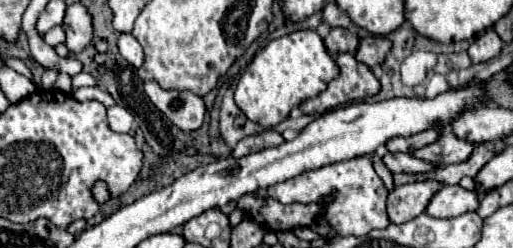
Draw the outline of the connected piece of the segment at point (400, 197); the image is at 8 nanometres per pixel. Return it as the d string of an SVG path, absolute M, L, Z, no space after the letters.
M431 179L395 187L395 191L389 193L387 199L387 213L391 223L405 223L421 215L427 209L431 197L439 191L439 187L441 183Z

